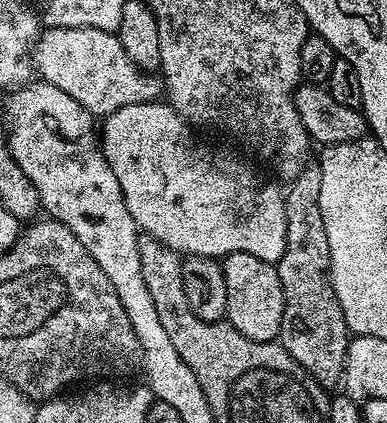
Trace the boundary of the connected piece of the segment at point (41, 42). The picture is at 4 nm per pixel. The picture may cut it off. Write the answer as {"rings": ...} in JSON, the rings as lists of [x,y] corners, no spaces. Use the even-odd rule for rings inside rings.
{"rings":[[[53,27],[40,30],[31,51],[31,61],[38,78],[69,93],[95,117],[115,117],[134,103],[151,103],[164,94],[158,74],[140,70],[129,59],[115,33],[88,27]]]}

